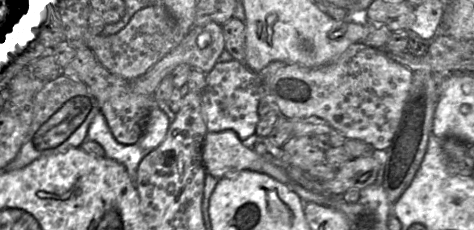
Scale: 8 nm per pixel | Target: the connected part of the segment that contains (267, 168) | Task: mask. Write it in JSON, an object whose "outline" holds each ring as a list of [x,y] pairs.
{"outline":[[[231,130],[207,132],[202,157],[207,173],[218,180],[228,173],[248,170],[266,174],[287,186],[295,182],[285,170],[262,158]]]}

